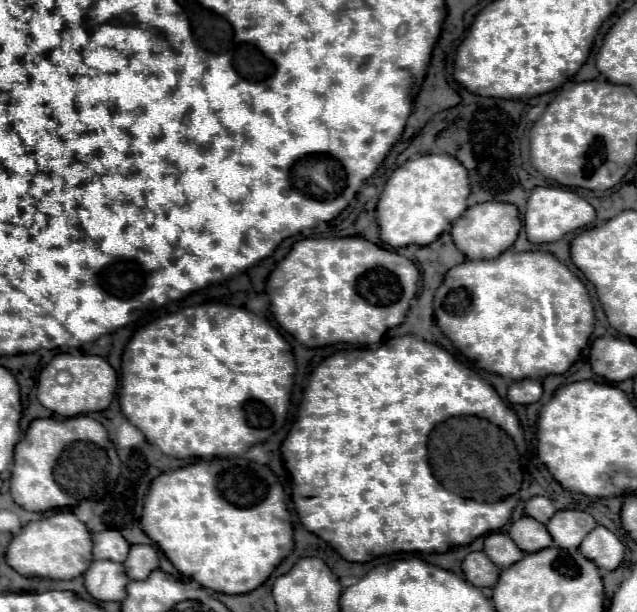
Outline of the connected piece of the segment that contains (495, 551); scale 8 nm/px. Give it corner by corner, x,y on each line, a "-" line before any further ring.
504,532
488,534
484,540
484,552
490,556
490,560
494,560
494,564
498,564
498,568
508,568
524,556
524,552

